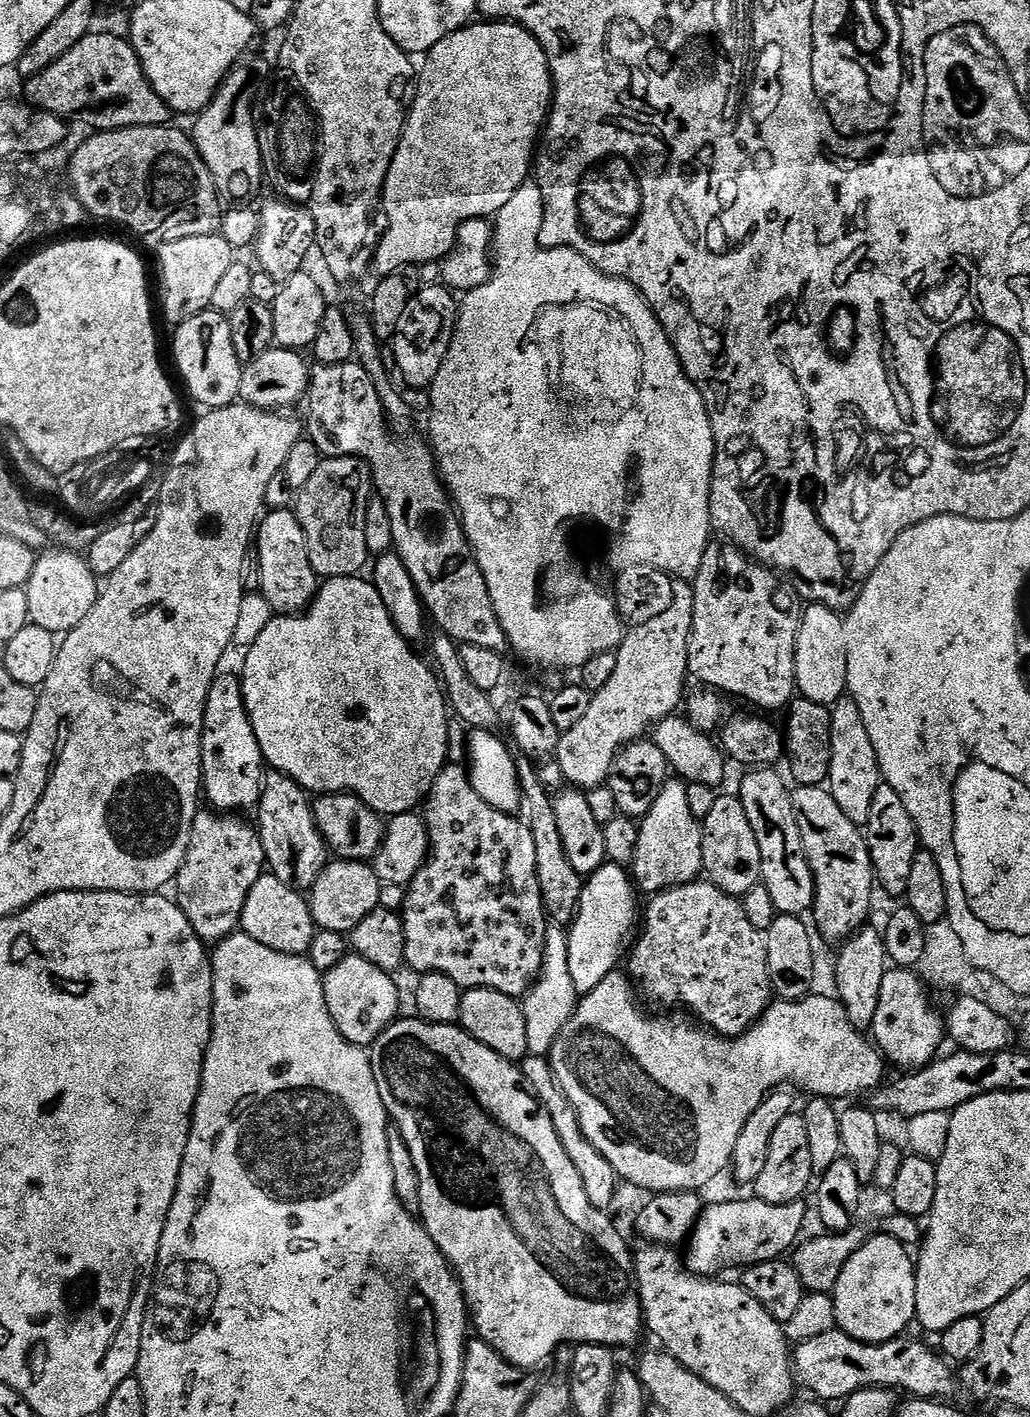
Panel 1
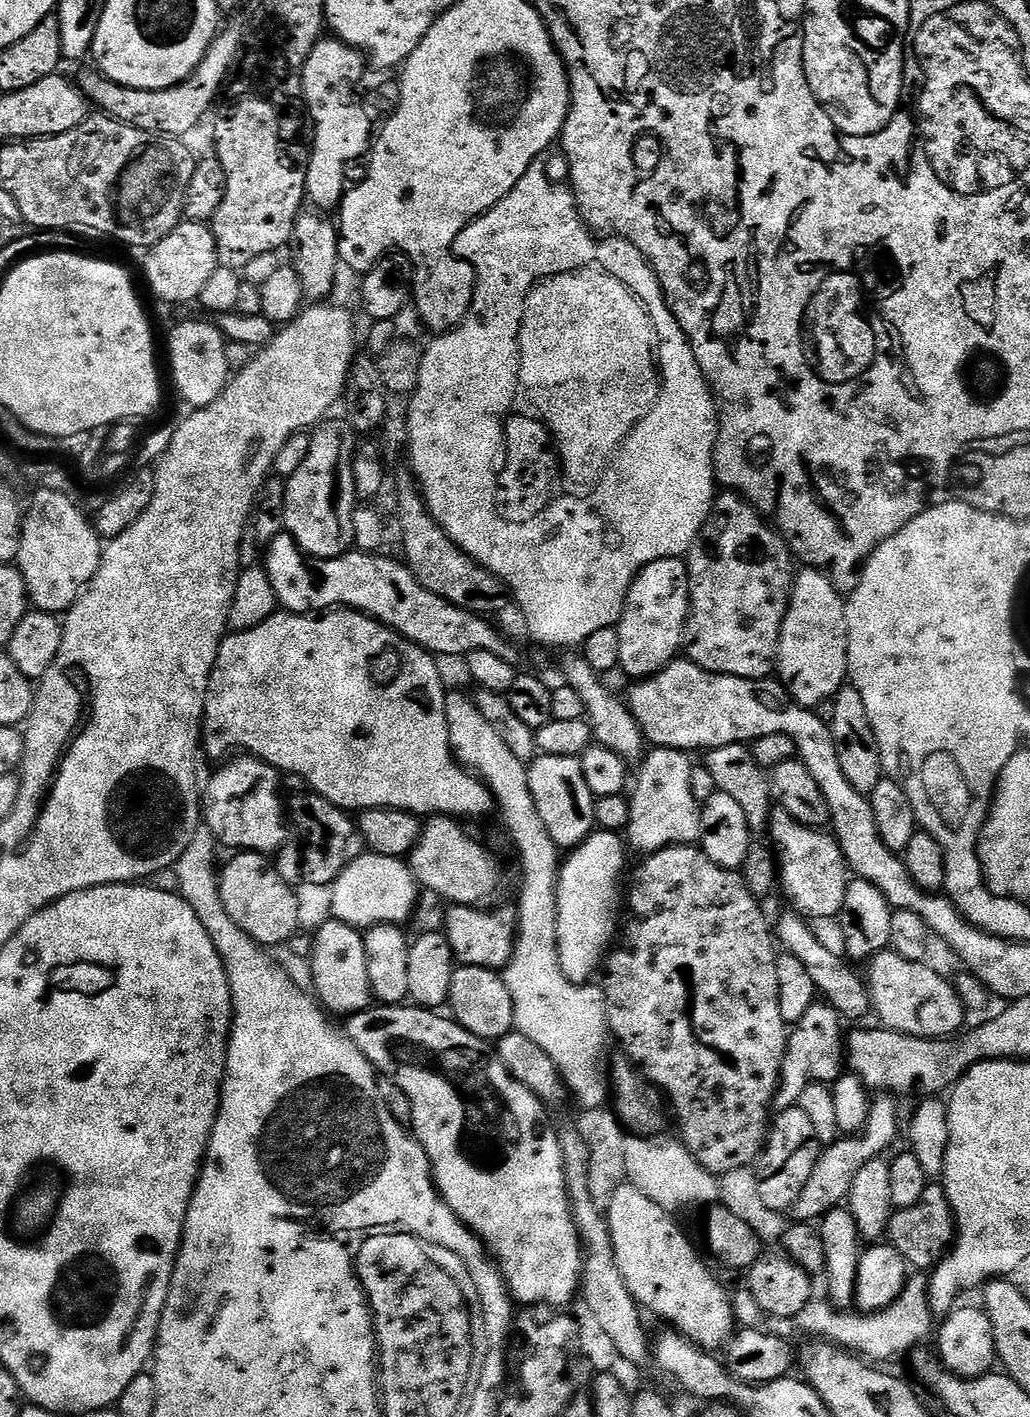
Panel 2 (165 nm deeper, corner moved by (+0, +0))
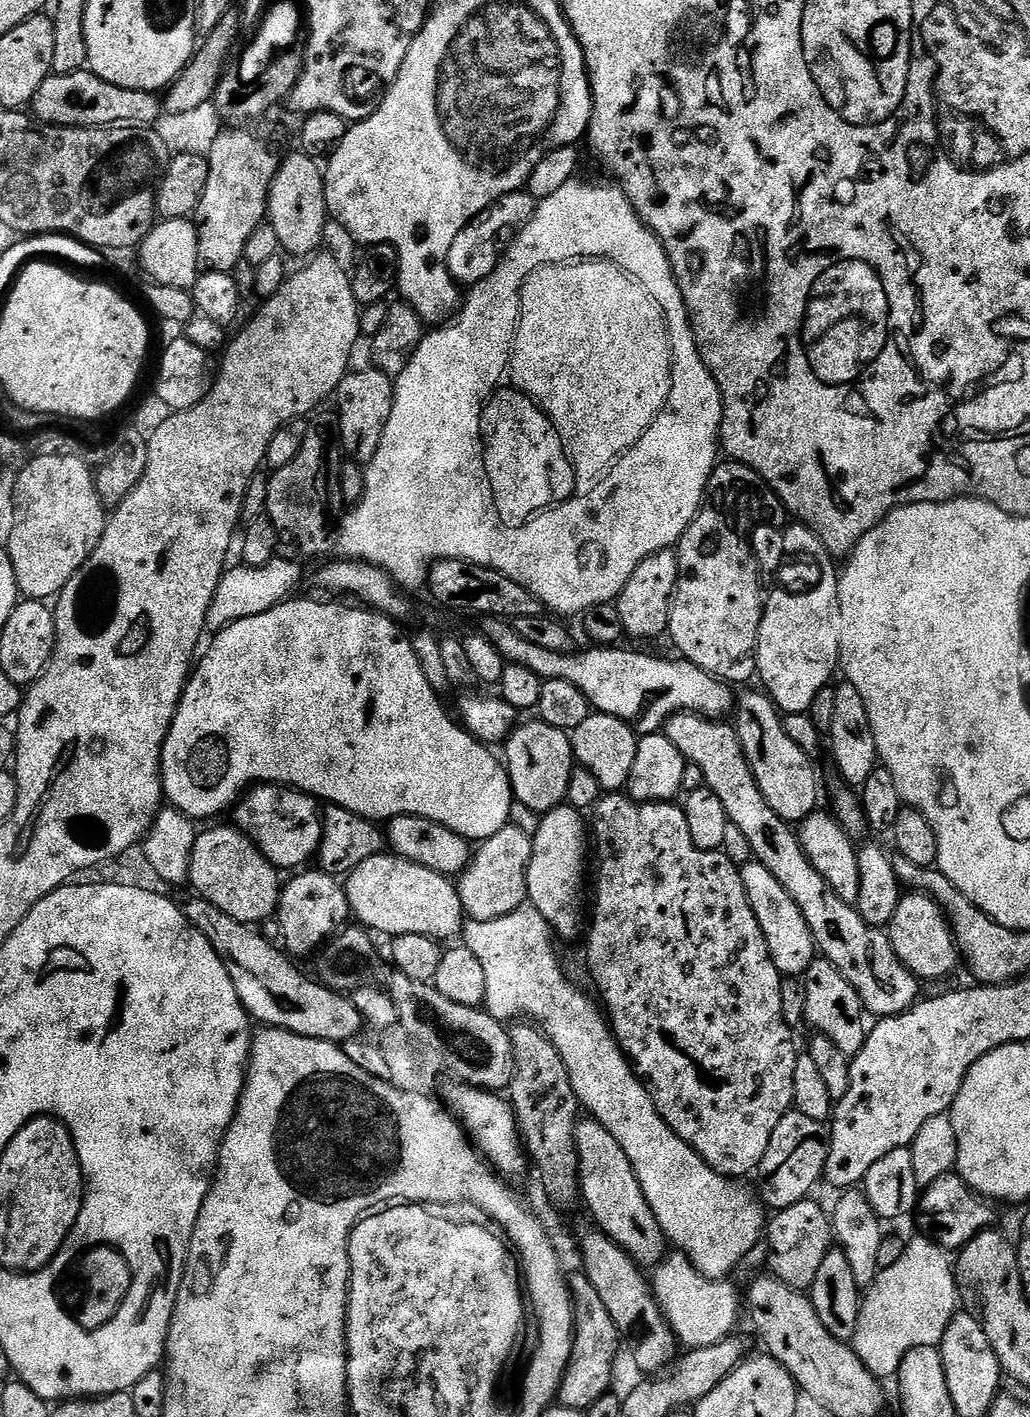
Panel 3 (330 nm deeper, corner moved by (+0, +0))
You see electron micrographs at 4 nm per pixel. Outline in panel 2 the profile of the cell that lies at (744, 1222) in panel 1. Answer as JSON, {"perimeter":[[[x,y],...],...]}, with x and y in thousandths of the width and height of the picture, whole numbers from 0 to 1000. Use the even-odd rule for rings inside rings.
{"perimeter":[[[858,772],[853,775],[847,776],[847,783],[843,786],[843,793],[834,800],[823,800],[818,803],[812,805],[808,807],[803,808],[797,812],[794,820],[790,823],[790,829],[786,829],[786,834],[783,834],[783,837],[779,840],[777,845],[770,848],[767,853],[767,858],[773,862],[792,862],[799,859],[800,856],[805,855],[808,853],[817,852],[823,846],[823,841],[825,840],[825,834],[829,834],[829,829],[833,829],[833,826],[837,826],[837,823],[841,823],[841,820],[857,817],[858,812],[865,809],[870,805],[870,801],[875,801],[876,790],[874,793],[874,788],[870,785],[871,777],[865,773]]]}

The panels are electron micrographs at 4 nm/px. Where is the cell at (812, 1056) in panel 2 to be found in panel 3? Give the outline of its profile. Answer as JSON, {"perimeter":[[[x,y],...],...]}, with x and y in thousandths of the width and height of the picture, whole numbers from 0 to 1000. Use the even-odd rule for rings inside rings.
{"perimeter":[[[799,676],[789,677],[787,682],[784,682],[781,698],[783,699],[781,719],[783,725],[792,725],[788,727],[806,733],[806,735],[810,735],[810,738],[814,738],[817,744],[821,744],[824,747],[832,745],[844,729],[841,723],[839,725],[841,715],[833,699],[829,699],[829,696],[825,696],[825,693],[821,693],[821,690],[814,687],[812,682]]]}

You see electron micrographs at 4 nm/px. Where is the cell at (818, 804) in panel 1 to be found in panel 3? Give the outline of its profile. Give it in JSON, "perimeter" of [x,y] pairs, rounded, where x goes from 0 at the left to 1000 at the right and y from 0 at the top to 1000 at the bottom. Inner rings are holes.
{"perimeter":[[[741,488],[717,489],[713,497],[713,513],[724,532],[724,538],[740,558],[740,563],[759,578],[776,580],[793,572],[792,545],[788,543],[786,534],[771,525],[763,518],[758,503],[750,495],[750,492]]]}

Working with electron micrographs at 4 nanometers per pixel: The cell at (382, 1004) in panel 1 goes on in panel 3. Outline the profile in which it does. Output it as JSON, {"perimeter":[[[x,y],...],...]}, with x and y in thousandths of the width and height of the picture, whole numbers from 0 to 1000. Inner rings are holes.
{"perimeter":[[[295,614],[284,618],[287,619],[281,624],[279,622],[273,626],[272,639],[268,640],[266,647],[274,656],[275,668],[287,676],[299,674],[302,675],[312,667],[321,663],[340,649],[335,625],[327,619],[318,618],[317,615],[299,615]]]}

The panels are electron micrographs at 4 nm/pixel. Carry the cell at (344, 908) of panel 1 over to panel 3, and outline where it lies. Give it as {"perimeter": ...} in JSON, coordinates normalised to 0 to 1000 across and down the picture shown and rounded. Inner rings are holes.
{"perimeter":[[[370,603],[349,610],[337,619],[336,629],[341,646],[362,658],[374,658],[377,662],[410,659],[435,665],[431,663],[450,657],[452,646],[444,625],[436,619],[383,603]]]}

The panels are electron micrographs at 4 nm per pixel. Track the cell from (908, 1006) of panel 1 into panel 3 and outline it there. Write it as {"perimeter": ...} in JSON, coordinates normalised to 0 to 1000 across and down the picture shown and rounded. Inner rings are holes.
{"perimeter":[[[727,608],[718,613],[718,619],[724,625],[728,639],[736,648],[736,653],[740,653],[751,682],[762,689],[780,689],[789,677],[793,677],[794,670],[786,659],[786,653],[783,653],[783,648],[779,648],[779,642],[775,642],[771,634],[759,628],[759,622],[755,622],[755,620],[751,620],[744,611]]]}

